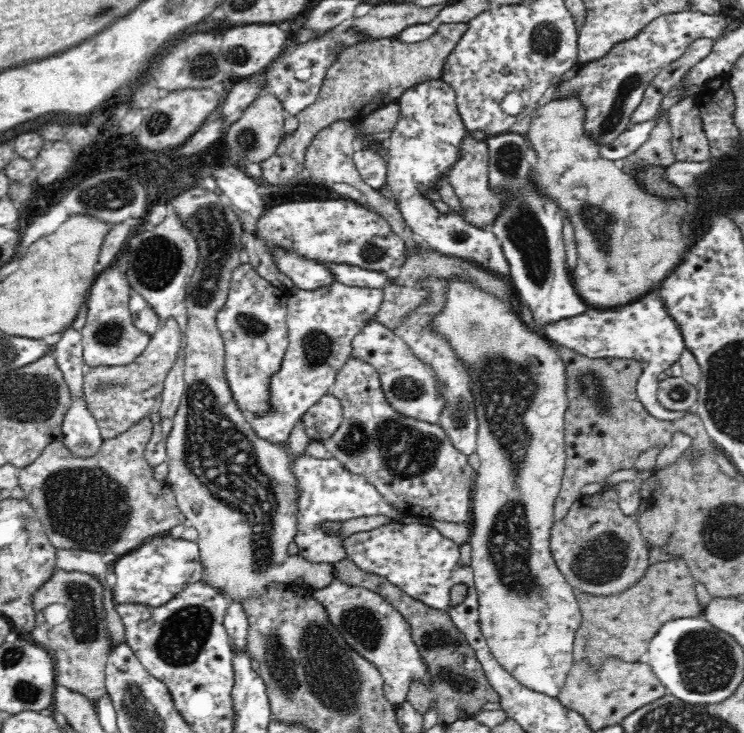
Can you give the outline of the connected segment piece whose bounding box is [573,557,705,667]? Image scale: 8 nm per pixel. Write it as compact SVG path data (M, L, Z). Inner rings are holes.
M675 557L649 563L643 575L616 597L574 591L581 612L573 645L574 661L588 659L597 667L610 655L631 663L646 659L649 644L663 624L677 618L704 616L705 608L700 605L695 581L688 563L682 557Z

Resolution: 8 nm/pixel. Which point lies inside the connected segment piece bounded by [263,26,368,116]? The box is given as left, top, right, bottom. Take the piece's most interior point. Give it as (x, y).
(295, 77)

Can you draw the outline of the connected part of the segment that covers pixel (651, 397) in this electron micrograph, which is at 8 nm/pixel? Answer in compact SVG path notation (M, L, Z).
M654 291L640 300L618 308L604 309L588 308L586 312L565 318L546 326L545 336L550 342L562 344L590 358L622 358L637 360L642 367L642 374L636 386L637 398L643 403L655 418L674 420L684 413L666 411L660 407L657 400L657 390L666 368L679 360L682 351L686 349L684 335L680 331L678 321L672 318L662 294Z

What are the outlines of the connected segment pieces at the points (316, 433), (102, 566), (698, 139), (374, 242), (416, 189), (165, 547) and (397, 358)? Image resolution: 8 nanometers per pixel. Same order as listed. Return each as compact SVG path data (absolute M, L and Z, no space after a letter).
M328 392L301 417L300 421L311 440L322 442L336 432L342 418L341 400Z
M59 549L56 566L66 572L83 572L96 575L102 584L106 583L108 565L102 561L102 555L87 550Z
M687 96L667 112L671 149L676 161L704 162L711 159L710 143L703 129L694 96Z
M350 199L290 201L278 206L272 204L269 212L258 220L256 234L245 235L242 244L244 260L273 285L288 288L294 285L293 280L275 267L269 255L269 248L274 245L292 249L320 264L332 261L385 273L403 263L404 239L390 228L388 222L374 210Z
M441 78L424 82L406 90L398 98L397 103L400 107L400 114L386 143L387 169L385 170L384 182L378 188L380 194L396 204L401 217L404 218L408 228L418 237L418 240L432 246L433 249L440 250L440 253L460 255L460 257L468 258L469 261L492 267L492 270L498 270L510 277L507 260L505 260L500 243L493 236L492 231L485 231L483 228L466 222L466 220L456 218L453 214L440 213L434 207L434 202L428 198L430 192L436 191L438 182L442 178L447 178L451 168L458 162L466 134L468 134L466 125L464 125L462 116L457 109L453 88Z
M170 534L152 537L142 546L119 556L115 563L113 594L116 602L148 603L155 607L166 604L184 590L194 571L201 567L200 560L199 544L194 540L172 538Z
M374 320L368 321L364 326L360 327L360 330L354 335L351 340L351 350L354 354L349 358L355 358L370 365L379 376L381 384L381 392L384 393L384 399L390 404L390 407L394 411L404 417L407 417L413 421L428 422L429 424L437 424L438 418L440 418L440 412L444 410L445 401L440 398L439 390L437 389L438 382L435 377L435 373L428 365L420 362L404 339L400 338L391 330L384 328L381 324L378 324Z

